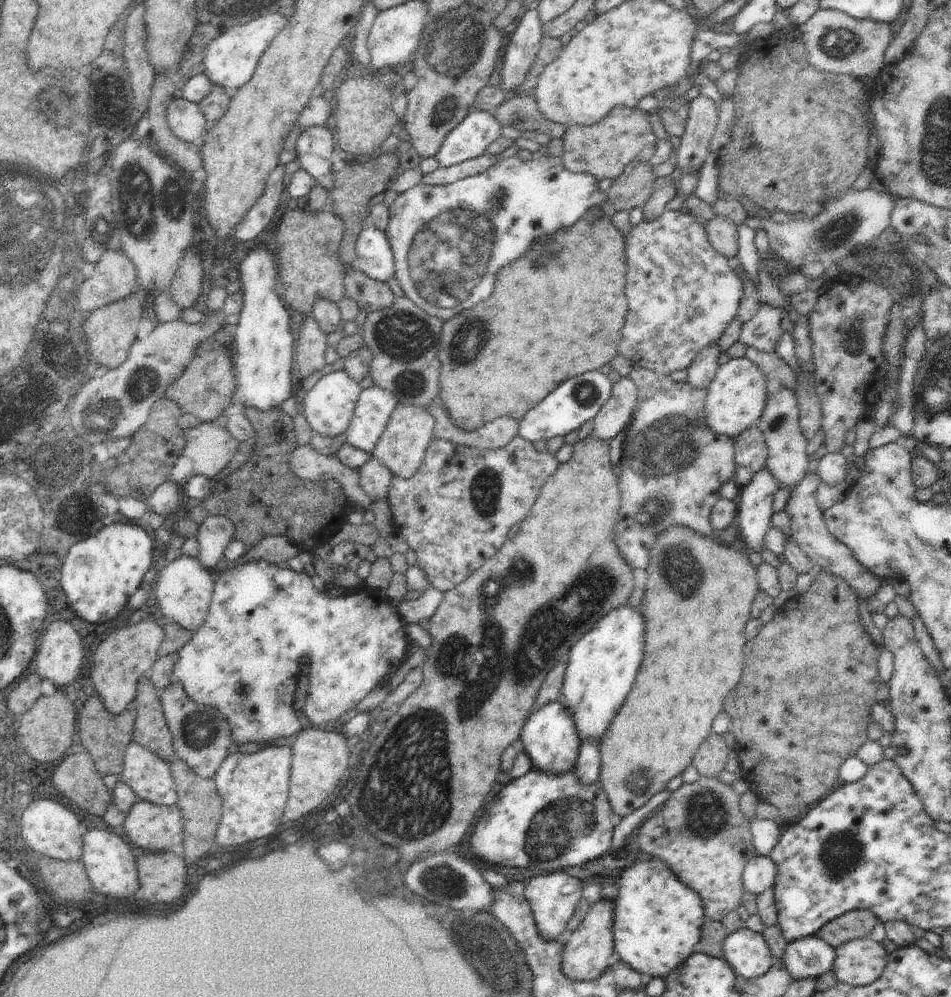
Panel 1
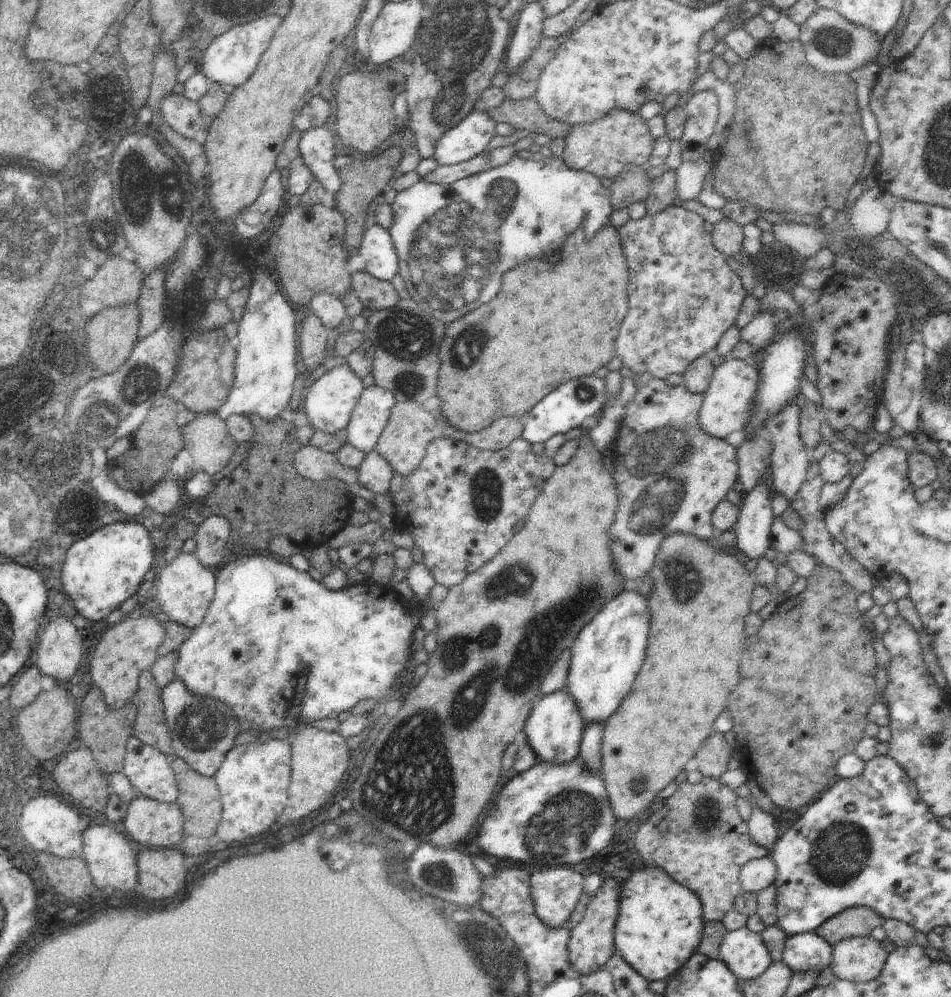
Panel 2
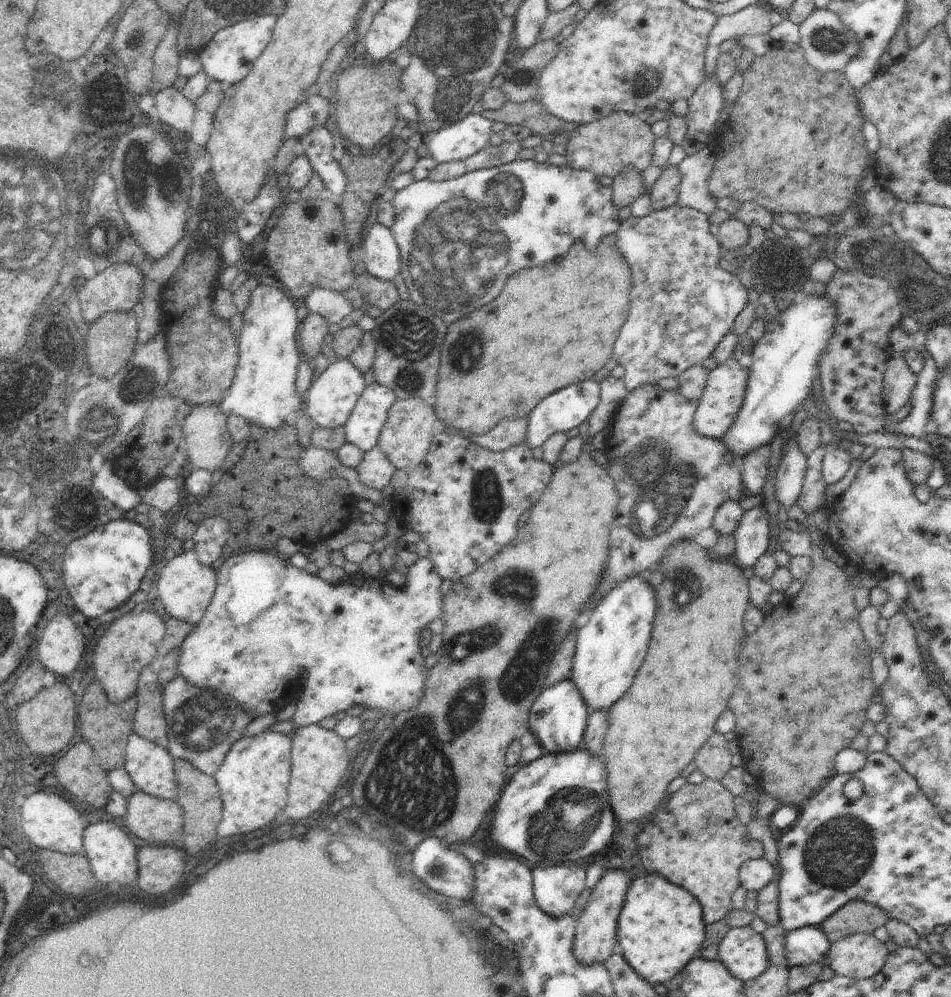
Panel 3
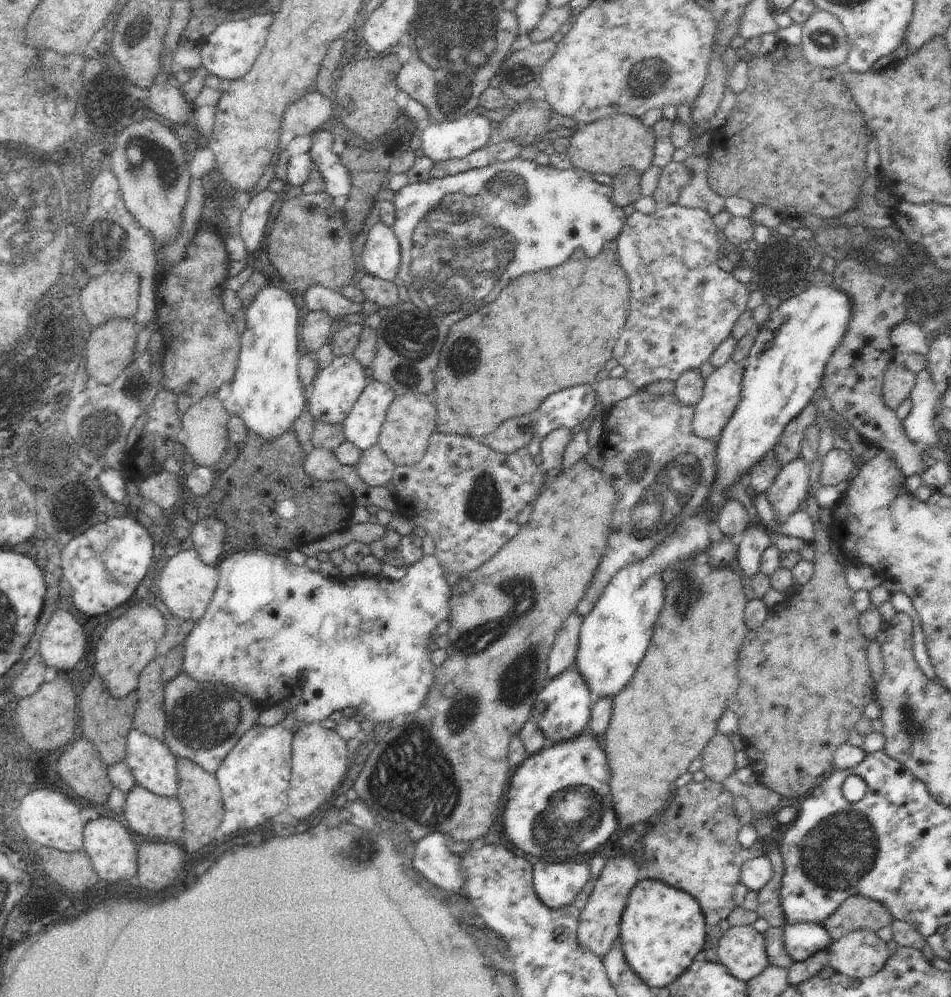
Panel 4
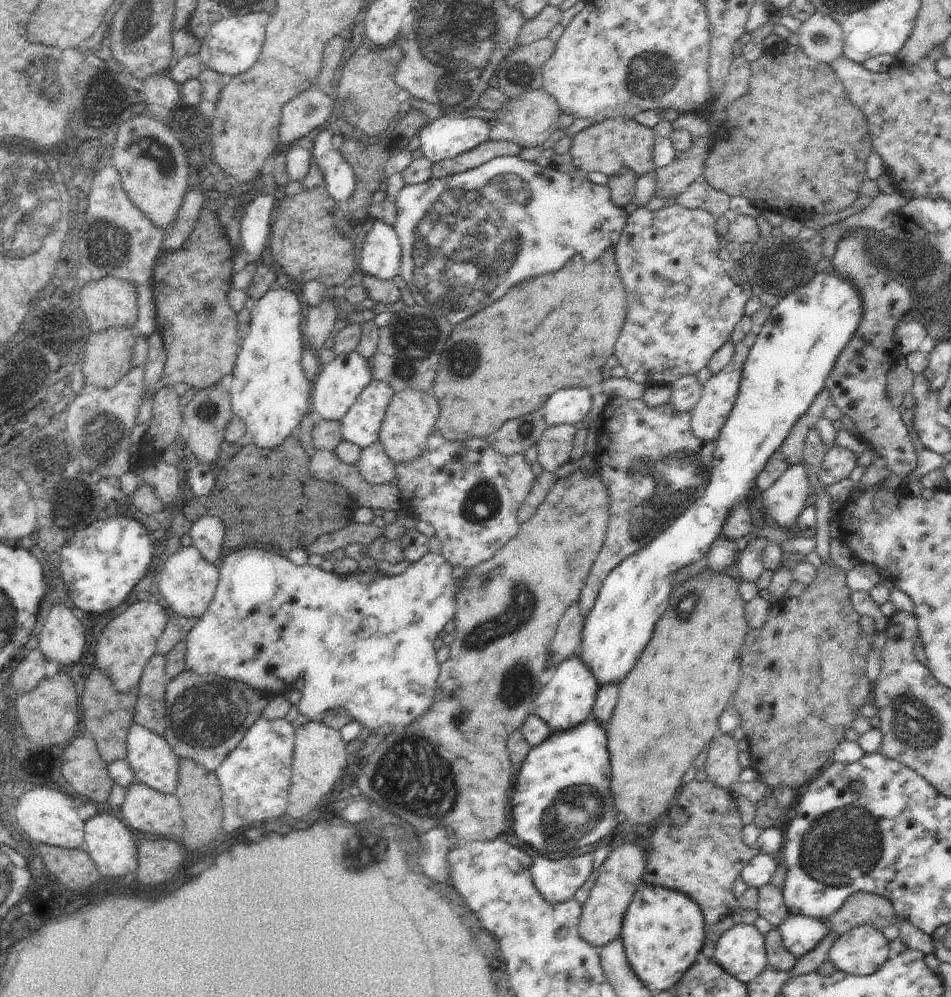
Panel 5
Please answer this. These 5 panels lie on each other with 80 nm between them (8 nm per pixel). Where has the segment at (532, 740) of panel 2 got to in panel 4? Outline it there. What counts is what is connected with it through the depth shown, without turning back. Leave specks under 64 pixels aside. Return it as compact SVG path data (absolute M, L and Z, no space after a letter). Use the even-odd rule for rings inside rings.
M572 663L561 675L553 678L544 690L540 691L536 704L532 707L531 718L544 733L545 748L563 743L580 736L588 724L591 715L591 694L576 663Z

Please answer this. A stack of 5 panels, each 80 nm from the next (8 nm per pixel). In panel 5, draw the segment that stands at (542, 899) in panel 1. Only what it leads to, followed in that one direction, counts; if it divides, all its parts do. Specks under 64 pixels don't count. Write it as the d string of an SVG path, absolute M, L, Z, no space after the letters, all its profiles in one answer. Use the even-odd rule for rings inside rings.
M594 853L572 857L548 857L542 854L533 859L531 875L534 886L550 904L569 901L592 872Z

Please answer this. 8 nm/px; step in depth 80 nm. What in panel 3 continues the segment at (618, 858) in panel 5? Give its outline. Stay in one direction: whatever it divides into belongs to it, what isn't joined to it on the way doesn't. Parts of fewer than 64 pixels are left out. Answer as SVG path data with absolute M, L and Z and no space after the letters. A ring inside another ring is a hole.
M621 868L610 869L604 872L602 879L592 889L586 908L576 925L573 940L573 955L580 964L604 964L616 950L619 914L631 882L630 876Z

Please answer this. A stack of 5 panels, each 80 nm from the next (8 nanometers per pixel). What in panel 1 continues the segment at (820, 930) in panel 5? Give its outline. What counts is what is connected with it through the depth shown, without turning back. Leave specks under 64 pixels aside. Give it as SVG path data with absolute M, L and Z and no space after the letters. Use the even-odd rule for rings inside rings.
M813 935L788 943L781 962L793 980L818 979L822 974L831 971L834 958L835 949L822 938Z

